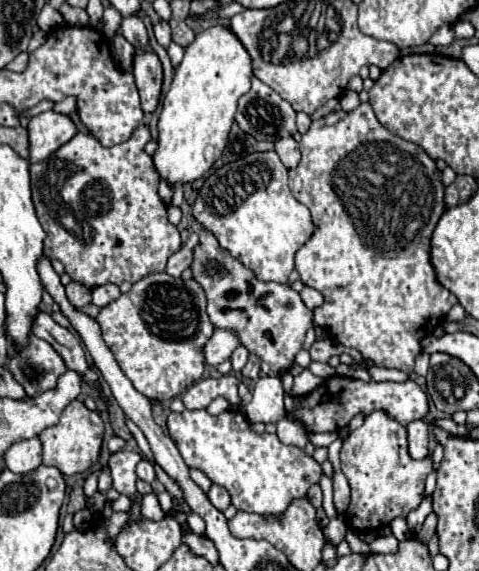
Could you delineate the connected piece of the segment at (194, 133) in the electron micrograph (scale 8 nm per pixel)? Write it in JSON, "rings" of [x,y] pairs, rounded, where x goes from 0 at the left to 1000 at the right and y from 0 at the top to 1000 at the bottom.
{"rings":[[[441,46],[420,53],[407,70],[386,84],[382,109],[365,123],[365,137],[357,147],[357,158],[340,172],[340,196],[332,207],[332,242],[328,242],[328,263],[319,270],[324,298],[336,305],[336,312],[353,315],[353,322],[370,319],[403,319],[420,312],[445,284],[466,270],[466,259],[474,256],[474,238],[486,217],[486,203],[495,193],[499,172],[520,161],[524,154],[524,133],[528,116],[520,105],[520,91],[511,91],[511,81],[486,56],[478,56],[478,46]]]}

